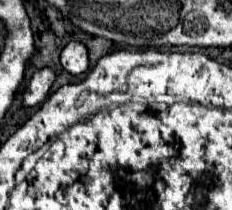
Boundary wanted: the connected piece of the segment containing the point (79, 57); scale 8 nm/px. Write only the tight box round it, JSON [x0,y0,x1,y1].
[61,42,89,74]

